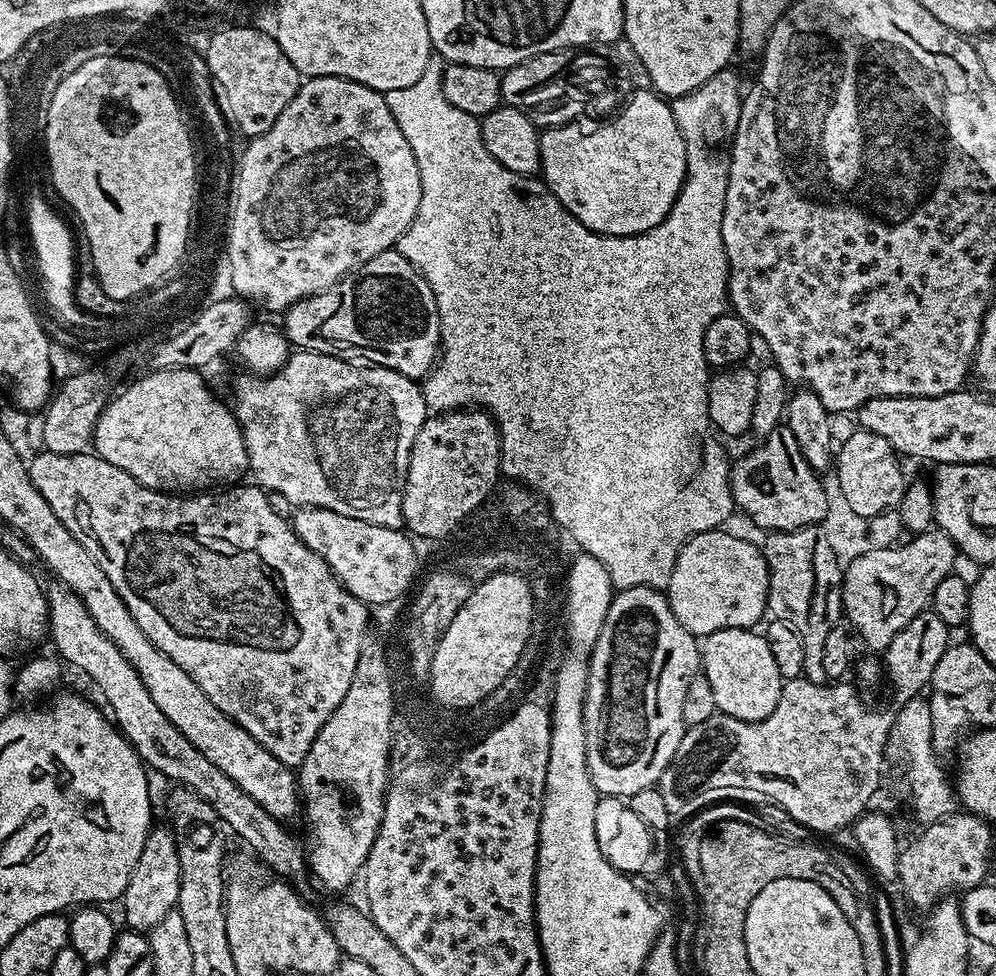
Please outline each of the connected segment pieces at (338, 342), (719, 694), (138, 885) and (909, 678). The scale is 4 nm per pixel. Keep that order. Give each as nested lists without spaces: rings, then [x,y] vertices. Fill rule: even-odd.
[[[399,250],[378,254],[326,290],[291,304],[282,320],[289,345],[297,349],[389,368],[417,382],[431,372],[441,354],[434,294],[426,278]]]
[[[728,627],[703,637],[700,649],[702,674],[707,678],[721,715],[742,721],[762,721],[773,713],[781,696],[783,680],[761,633]]]
[[[153,827],[146,838],[146,846],[142,846],[142,854],[138,854],[138,862],[134,866],[134,874],[130,878],[130,882],[126,886],[122,897],[124,920],[128,923],[125,925],[134,932],[151,933],[152,928],[158,926],[158,922],[162,922],[162,918],[166,918],[166,914],[174,911],[176,903],[178,902],[179,889],[180,867],[178,866],[178,852],[172,833],[167,827]]]
[[[930,610],[922,611],[914,618],[910,618],[910,622],[906,622],[906,626],[902,626],[898,634],[894,634],[890,646],[882,652],[882,672],[886,680],[888,676],[894,705],[901,706],[908,699],[921,695],[931,685],[938,661],[950,647],[948,636],[950,629],[946,626],[946,622],[942,622],[942,618],[938,618],[938,614]]]

